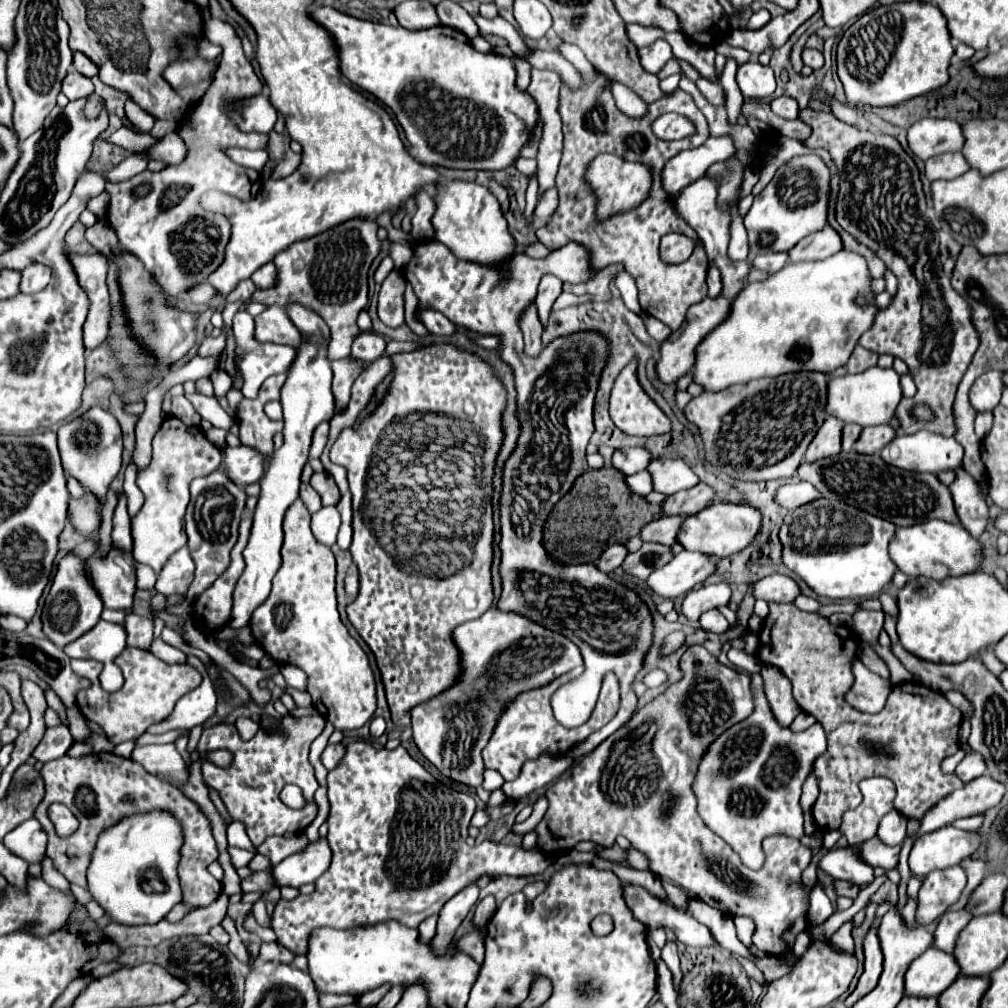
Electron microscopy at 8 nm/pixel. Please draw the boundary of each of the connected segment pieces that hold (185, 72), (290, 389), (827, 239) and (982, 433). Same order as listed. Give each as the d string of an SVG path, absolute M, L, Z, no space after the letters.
M201 58L177 60L165 68L163 78L187 104L193 104L209 88L211 84L209 74L213 68L215 68L213 62L207 62Z
M291 302L287 304L287 314L293 326L301 332L303 342L297 348L297 356L287 372L287 380L281 388L281 404L283 404L283 436L285 444L275 450L273 460L269 462L263 478L259 480L261 484L261 494L259 502L255 508L255 518L251 526L251 536L249 544L243 552L245 556L245 570L241 578L237 580L235 592L233 592L233 608L231 608L231 618L227 626L233 630L245 628L253 616L253 612L265 602L265 598L271 592L271 580L275 572L281 566L281 544L283 544L283 516L287 508L297 500L299 496L299 484L301 484L301 470L307 462L309 456L309 446L311 446L311 436L313 430L323 422L333 416L333 394L331 394L331 362L327 358L327 344L329 344L329 328L325 320L311 308Z
M827 224L823 230L813 232L813 236L805 236L805 240L801 240L801 244L797 244L797 248L791 248L789 258L791 258L791 262L825 260L825 258L833 256L835 252L839 252L841 248L843 248L841 236L837 234L835 228L831 228Z
M979 412L975 418L975 434L983 440L993 426L993 414L991 412Z

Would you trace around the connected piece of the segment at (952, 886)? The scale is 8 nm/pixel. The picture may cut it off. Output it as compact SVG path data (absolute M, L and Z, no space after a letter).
M961 866L935 870L927 874L919 888L919 906L915 922L919 922L921 926L931 924L937 916L941 916L951 904L961 898L965 884L967 876Z

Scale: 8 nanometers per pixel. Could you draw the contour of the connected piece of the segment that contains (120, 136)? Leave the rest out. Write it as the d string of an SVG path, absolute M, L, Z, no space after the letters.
M127 126L119 128L119 130L113 132L111 136L107 136L105 140L111 142L111 144L121 146L121 148L125 148L125 150L131 150L131 152L135 152L135 154L141 152L141 150L145 150L145 148L149 148L149 146L153 146L153 144L157 142L157 138L135 134L135 132L131 132Z

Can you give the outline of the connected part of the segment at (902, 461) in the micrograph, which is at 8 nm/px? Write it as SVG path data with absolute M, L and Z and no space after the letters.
M919 430L917 434L899 434L893 442L889 442L883 452L881 452L883 460L887 464L893 464L897 468L905 468L911 472L931 472L931 474L939 474L939 472L947 472L947 470L957 470L961 466L963 460L963 446L955 440L955 438L947 438L929 430Z

